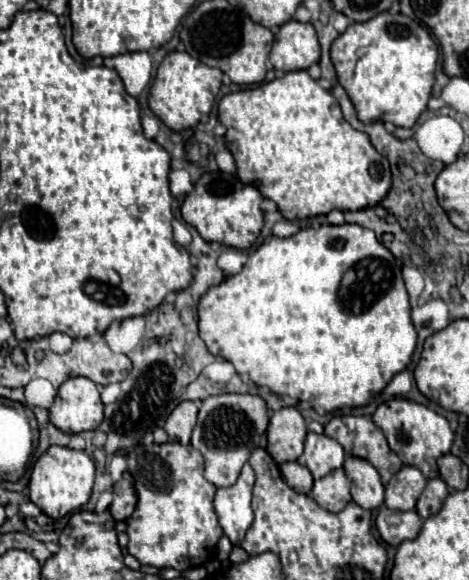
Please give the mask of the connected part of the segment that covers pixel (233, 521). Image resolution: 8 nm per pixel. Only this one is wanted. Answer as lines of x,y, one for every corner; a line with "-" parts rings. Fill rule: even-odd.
246,463
238,481
230,487
220,487
214,497
214,509
218,513
220,525
232,545
240,545
248,527
254,521
254,513
250,507
254,487
254,471

